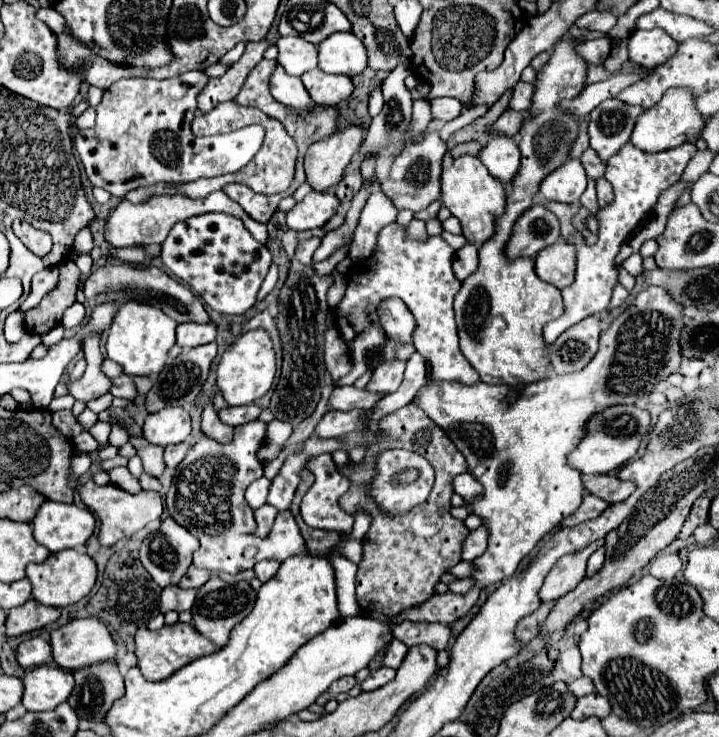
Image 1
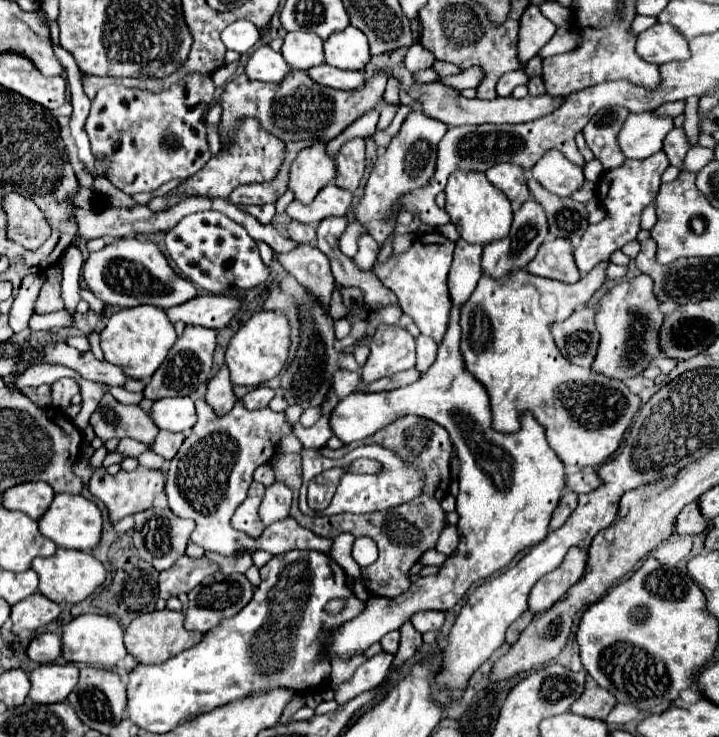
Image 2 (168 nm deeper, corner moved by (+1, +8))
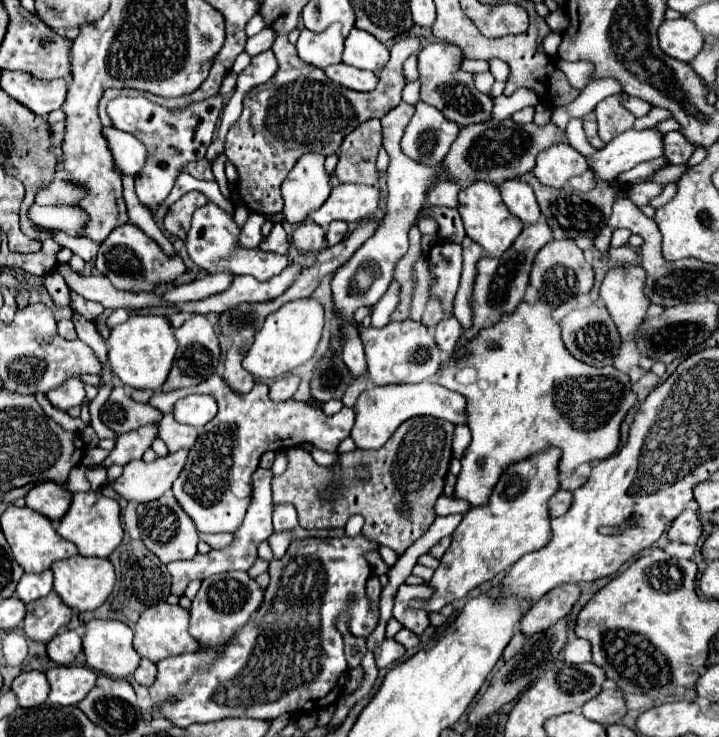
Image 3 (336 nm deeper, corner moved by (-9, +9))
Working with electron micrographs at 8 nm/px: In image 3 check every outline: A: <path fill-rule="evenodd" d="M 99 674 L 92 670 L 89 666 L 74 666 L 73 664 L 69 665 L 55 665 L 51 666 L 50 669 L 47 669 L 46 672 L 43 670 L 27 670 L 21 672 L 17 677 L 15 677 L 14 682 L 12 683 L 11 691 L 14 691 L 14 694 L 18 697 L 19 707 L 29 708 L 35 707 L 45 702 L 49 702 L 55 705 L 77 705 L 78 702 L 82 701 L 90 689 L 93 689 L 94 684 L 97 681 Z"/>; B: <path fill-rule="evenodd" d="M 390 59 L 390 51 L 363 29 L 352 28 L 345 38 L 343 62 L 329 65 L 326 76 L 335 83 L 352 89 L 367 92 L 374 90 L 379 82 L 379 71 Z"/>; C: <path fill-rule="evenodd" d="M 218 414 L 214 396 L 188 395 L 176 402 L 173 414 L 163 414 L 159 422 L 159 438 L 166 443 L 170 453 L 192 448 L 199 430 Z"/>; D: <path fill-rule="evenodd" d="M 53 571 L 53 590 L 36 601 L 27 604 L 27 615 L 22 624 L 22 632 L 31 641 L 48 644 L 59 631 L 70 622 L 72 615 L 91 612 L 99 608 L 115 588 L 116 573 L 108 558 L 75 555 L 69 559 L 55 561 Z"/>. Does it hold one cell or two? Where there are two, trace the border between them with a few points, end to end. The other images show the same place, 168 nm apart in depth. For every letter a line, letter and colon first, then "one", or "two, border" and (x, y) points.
A: two, border (45, 672), (44, 674), (49, 682), (47, 701)
B: two, border (343, 63), (372, 70), (376, 74)
C: two, border (173, 414), (179, 422), (199, 429)
D: two, border (52, 590), (64, 601), (74, 612)

